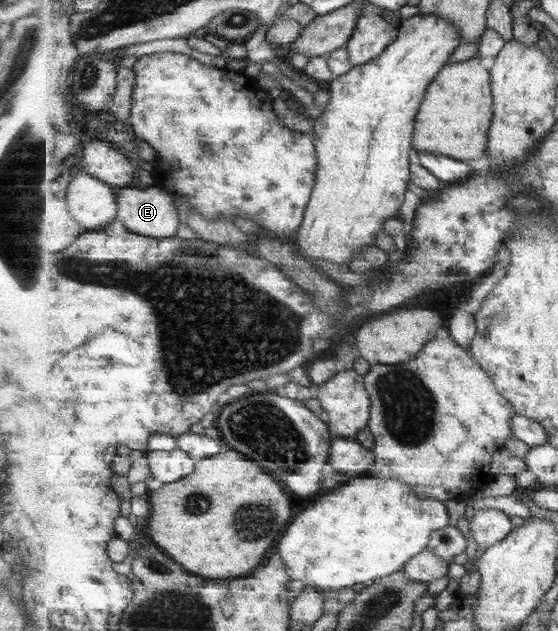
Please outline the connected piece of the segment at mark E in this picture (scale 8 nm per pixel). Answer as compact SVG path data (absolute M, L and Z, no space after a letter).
M154 184L144 188L121 187L117 192L117 203L119 206L117 219L124 222L131 231L154 238L176 237L181 217L173 196L162 186Z

